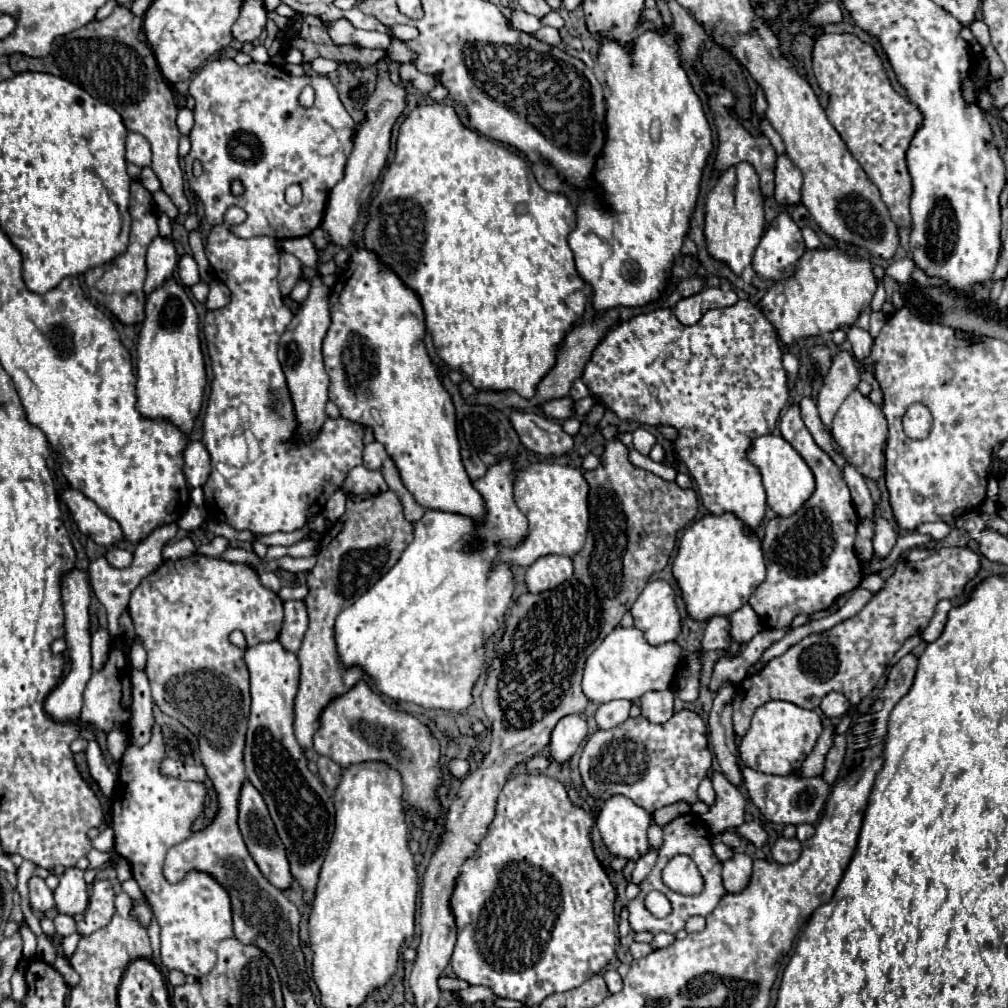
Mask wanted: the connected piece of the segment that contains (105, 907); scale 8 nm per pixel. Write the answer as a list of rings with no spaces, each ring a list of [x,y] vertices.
[[[95,880],[89,896],[89,906],[81,922],[77,922],[77,934],[89,936],[91,932],[107,926],[115,914],[115,892],[109,880]]]

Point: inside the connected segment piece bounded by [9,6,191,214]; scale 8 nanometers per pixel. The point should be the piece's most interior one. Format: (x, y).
(106, 59)

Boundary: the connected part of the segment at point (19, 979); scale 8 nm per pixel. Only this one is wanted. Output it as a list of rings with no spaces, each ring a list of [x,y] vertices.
[[[17,970],[17,972],[13,974],[13,978],[11,978],[11,998],[13,998],[13,1000],[19,1004],[19,1006],[23,1006],[25,992],[27,992],[25,978],[23,978],[23,974]]]

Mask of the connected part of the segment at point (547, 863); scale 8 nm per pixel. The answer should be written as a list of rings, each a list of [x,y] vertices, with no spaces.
[[[521,774],[521,776],[513,776],[507,780],[507,784],[501,790],[501,796],[497,798],[495,818],[493,818],[485,838],[477,846],[475,856],[463,862],[463,868],[459,870],[459,874],[455,878],[455,886],[453,886],[453,892],[449,898],[451,912],[453,912],[455,924],[457,924],[457,944],[455,944],[455,952],[451,956],[451,968],[457,978],[467,980],[469,984],[475,984],[475,986],[483,984],[501,998],[519,1000],[525,1006],[537,1006],[555,992],[567,992],[571,988],[577,988],[579,984],[583,984],[587,978],[595,976],[609,964],[609,960],[615,956],[615,942],[617,942],[615,910],[613,910],[615,890],[613,890],[603,866],[599,864],[595,850],[593,850],[593,842],[589,838],[595,818],[597,818],[597,810],[587,812],[583,808],[575,808],[569,794],[563,788],[563,784],[557,782],[555,778],[549,778],[543,774]]]

